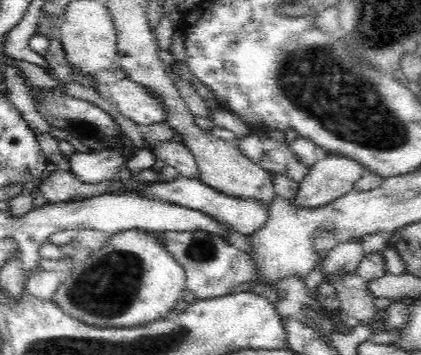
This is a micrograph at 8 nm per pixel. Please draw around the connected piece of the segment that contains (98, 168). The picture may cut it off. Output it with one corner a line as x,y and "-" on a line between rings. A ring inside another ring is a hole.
111,147
89,153
74,151
69,158
70,170
82,182
96,184
103,180
117,179
120,166
127,159
118,149

